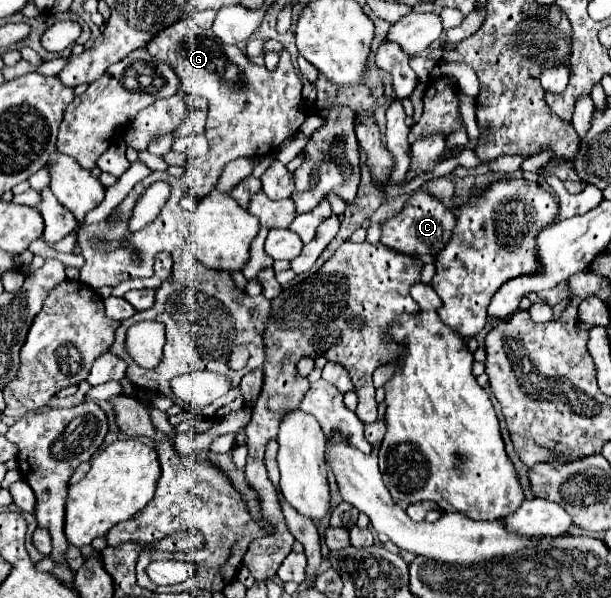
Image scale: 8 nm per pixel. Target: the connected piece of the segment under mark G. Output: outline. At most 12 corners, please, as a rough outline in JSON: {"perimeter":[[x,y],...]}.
{"perimeter":[[184,18],[148,52],[210,104],[210,152],[188,196],[228,162],[270,154],[306,118],[288,50],[250,62]]}

